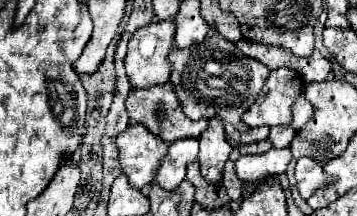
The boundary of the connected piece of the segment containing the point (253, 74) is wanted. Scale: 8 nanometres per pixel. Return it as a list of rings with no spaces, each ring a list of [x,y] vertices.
[[[211,33],[199,45],[185,47],[185,49],[173,49],[169,59],[173,63],[171,83],[175,85],[177,97],[181,99],[183,111],[189,119],[197,121],[197,119],[219,117],[225,127],[225,137],[233,147],[243,145],[243,143],[253,143],[259,139],[267,139],[269,135],[267,127],[247,127],[241,119],[241,115],[257,99],[261,87],[265,85],[269,77],[269,69],[263,63],[241,53],[235,47],[235,43],[227,41],[219,33]]]

